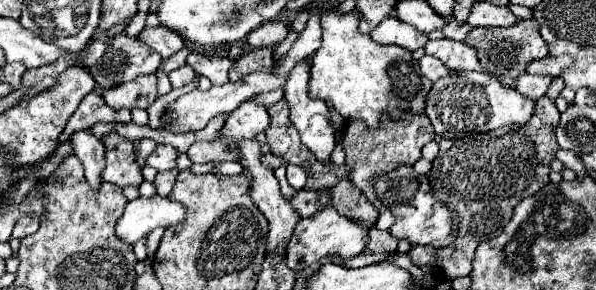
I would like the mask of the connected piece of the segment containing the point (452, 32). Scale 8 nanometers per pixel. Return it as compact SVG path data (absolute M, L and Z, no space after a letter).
M453 17L453 21L449 21L449 25L445 25L445 29L443 29L443 33L445 33L449 39L455 39L455 41L465 41L465 37L469 35L469 31L471 31L471 25L459 23L455 17Z

